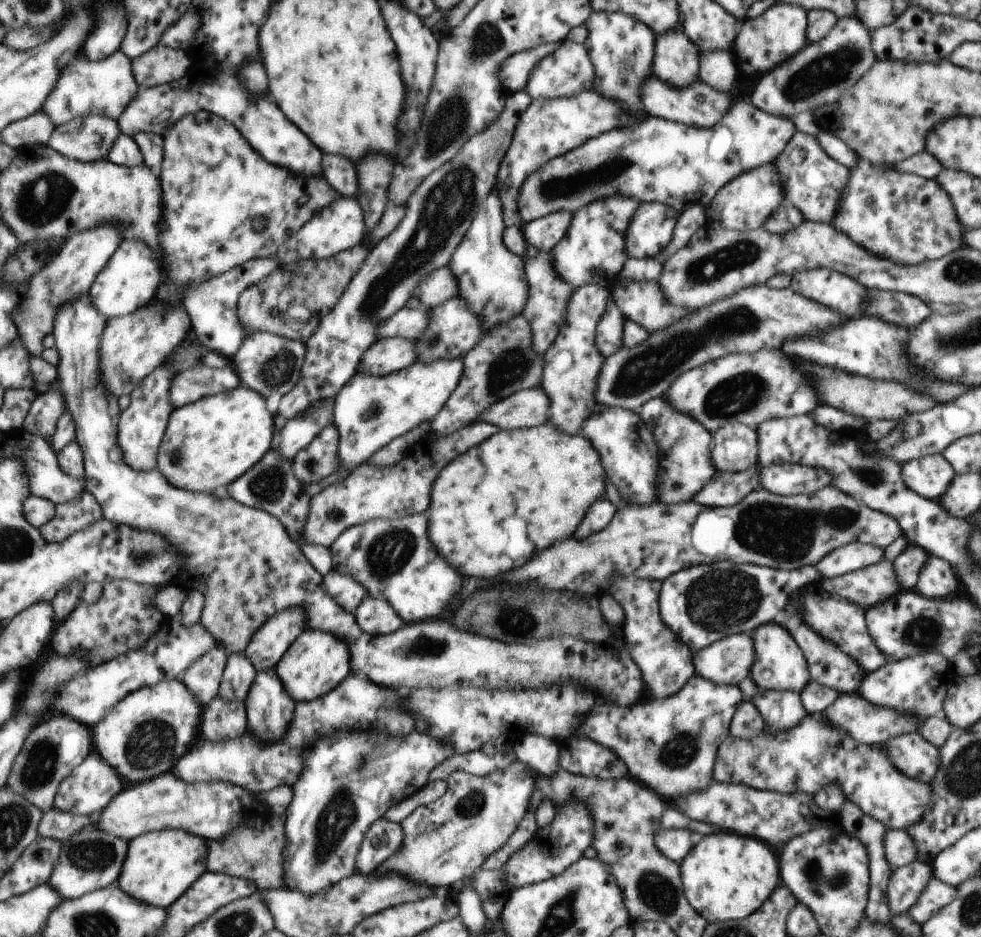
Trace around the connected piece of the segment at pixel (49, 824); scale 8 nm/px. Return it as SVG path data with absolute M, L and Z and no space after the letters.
M53 808L43 812L43 818L40 818L39 823L39 836L64 842L72 834L90 827L90 824L92 824L90 815L80 816Z

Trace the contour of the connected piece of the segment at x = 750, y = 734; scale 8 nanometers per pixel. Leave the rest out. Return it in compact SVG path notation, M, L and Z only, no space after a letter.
M740 702L729 728L731 737L742 740L758 738L764 731L764 720L754 702Z

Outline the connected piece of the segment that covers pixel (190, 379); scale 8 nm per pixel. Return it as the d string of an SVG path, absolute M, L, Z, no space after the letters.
M231 363L224 368L209 368L196 364L196 370L178 374L172 382L172 407L182 407L200 400L204 396L220 394L224 390L235 390L242 384Z

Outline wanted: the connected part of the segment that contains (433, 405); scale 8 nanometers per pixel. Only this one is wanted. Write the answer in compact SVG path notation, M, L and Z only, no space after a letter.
M442 358L432 364L416 362L409 368L387 376L356 372L334 400L332 420L340 432L339 468L354 471L394 438L406 434L423 422L432 421L448 398L451 398L462 374L462 358Z

